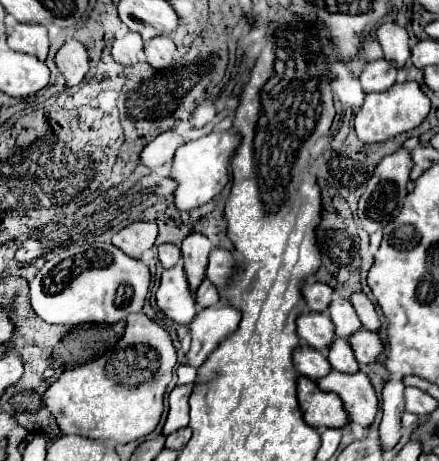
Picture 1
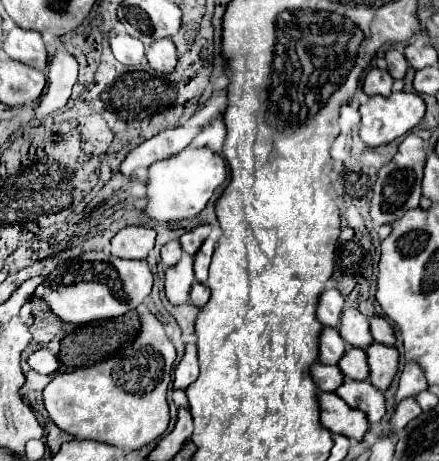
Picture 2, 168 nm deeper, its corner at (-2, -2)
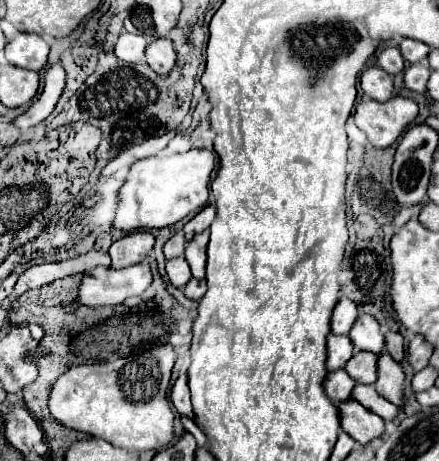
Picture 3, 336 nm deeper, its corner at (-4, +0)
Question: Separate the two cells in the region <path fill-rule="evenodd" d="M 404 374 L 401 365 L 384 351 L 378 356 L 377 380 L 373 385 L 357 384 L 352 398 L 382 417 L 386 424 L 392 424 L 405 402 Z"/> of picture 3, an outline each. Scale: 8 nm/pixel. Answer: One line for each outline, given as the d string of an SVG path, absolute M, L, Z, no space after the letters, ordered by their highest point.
M384 351L378 356L377 380L373 383L380 396L399 408L404 405L404 371L393 357Z
M357 384L354 387L352 398L362 404L365 409L369 409L372 413L382 417L386 424L392 424L395 417L397 417L399 407L380 396L374 384Z

